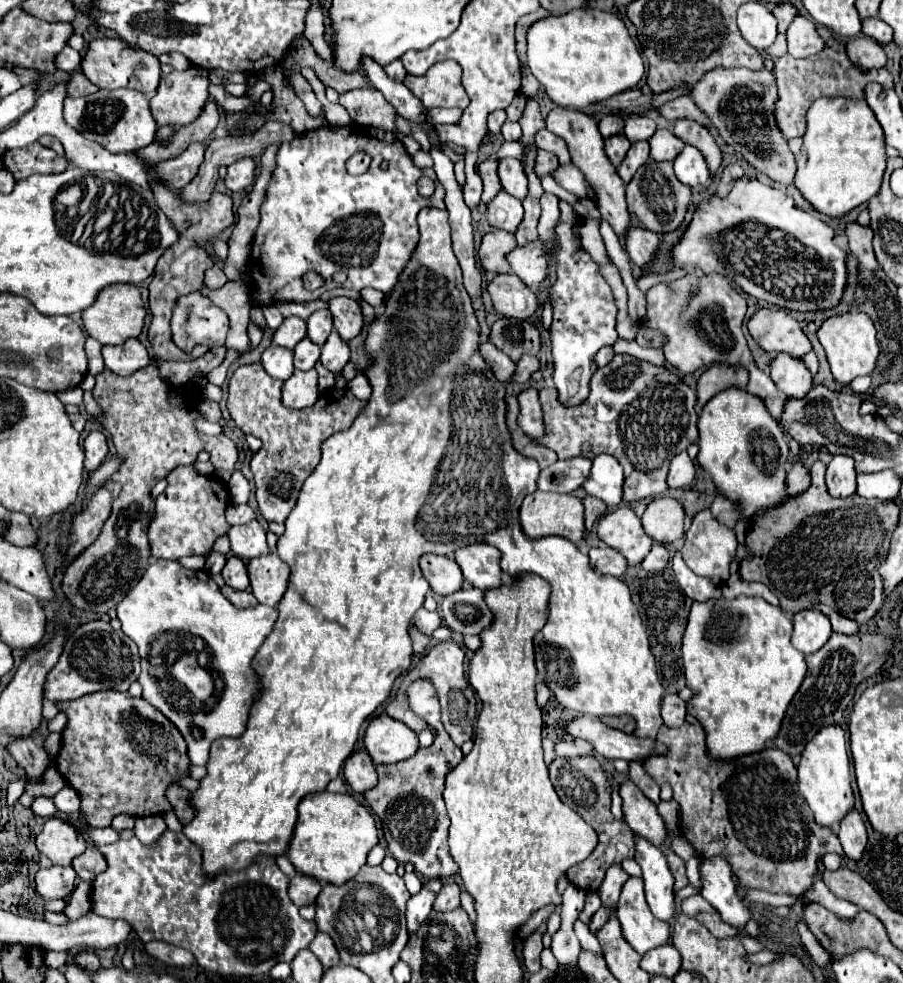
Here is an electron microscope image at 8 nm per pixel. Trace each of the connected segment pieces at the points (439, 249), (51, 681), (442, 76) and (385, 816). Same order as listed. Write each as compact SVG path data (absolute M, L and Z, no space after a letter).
M422 209L418 213L418 225L420 225L420 241L406 263L406 269L402 271L402 277L398 279L398 285L384 297L384 313L376 315L372 323L368 325L368 337L364 341L364 351L370 355L370 367L366 369L368 383L372 387L372 395L362 409L362 413L356 417L350 429L340 431L330 435L322 443L322 459L318 467L310 473L310 477L304 481L304 487L300 491L300 497L292 509L292 513L286 519L286 531L278 539L278 555L284 563L290 567L290 579L288 579L288 589L282 597L282 601L276 605L278 609L278 621L274 623L272 633L266 637L264 645L258 649L254 655L252 667L262 679L264 691L258 701L254 701L248 717L248 727L240 737L224 737L216 739L210 749L210 761L206 765L208 775L200 781L200 789L194 791L192 797L192 807L196 811L196 817L184 825L184 835L194 841L196 845L202 847L204 851L204 871L208 875L220 873L224 869L244 869L248 867L258 853L266 855L280 855L288 849L288 841L292 837L296 817L298 817L298 803L302 801L304 795L310 793L320 793L326 789L326 785L338 777L342 763L352 755L354 745L358 741L358 733L362 723L376 711L378 705L382 705L392 691L394 681L398 675L410 669L412 661L412 641L408 635L410 621L414 613L422 607L424 597L428 593L426 589L426 579L420 573L418 561L426 553L436 553L436 555L452 555L458 549L472 545L472 543L488 543L498 547L502 553L502 571L508 575L522 577L526 573L540 575L544 581L550 583L550 597L548 597L548 621L546 625L536 633L534 637L534 651L536 651L536 667L538 673L544 673L546 685L552 689L556 695L556 701L572 711L578 713L588 713L588 715L632 715L636 719L636 737L657 738L657 734L663 720L660 715L660 701L664 695L664 687L660 681L659 674L656 673L656 663L654 655L650 653L650 643L646 635L646 627L640 619L640 613L636 605L632 603L630 589L624 581L616 577L602 577L600 573L594 571L590 565L590 557L580 553L578 547L560 535L548 535L542 539L530 539L526 533L522 533L520 525L520 505L526 495L538 489L538 473L542 471L538 461L530 457L522 457L514 445L512 437L506 425L506 387L498 379L494 379L492 369L486 365L484 357L480 357L480 323L474 315L474 307L470 301L470 295L466 293L462 285L462 269L458 265L458 259L452 251L452 241L450 241L450 225L448 225L448 213L442 209Z
M98 619L80 625L64 643L64 651L54 669L46 675L44 685L44 719L54 719L56 703L78 699L104 689L128 691L130 683L140 675L138 647L122 631L114 631L108 621Z
M442 61L428 69L426 75L408 75L404 85L422 101L426 109L432 107L460 107L466 109L470 103L460 83L462 69L456 61Z
M416 681L408 689L408 701L414 713L418 713L430 727L434 727L436 737L434 743L426 749L418 749L412 759L394 763L394 765L378 765L378 785L366 791L366 803L380 817L384 839L388 843L390 855L398 863L412 863L416 873L424 879L450 879L458 873L456 861L450 857L448 849L448 827L450 819L446 813L446 805L442 799L444 777L450 769L454 769L462 761L462 751L444 731L440 721L440 707L430 681Z

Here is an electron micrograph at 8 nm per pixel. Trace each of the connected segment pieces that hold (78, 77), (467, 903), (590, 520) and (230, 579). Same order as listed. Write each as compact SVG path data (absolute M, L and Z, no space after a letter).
M72 73L68 79L68 97L84 97L96 93L98 87L92 85L84 73Z
M462 886L462 893L461 893L461 907L467 912L469 919L472 922L475 922L476 913L474 908L474 900L473 897L465 891Z
M586 495L582 503L584 503L584 509L586 509L586 531L590 531L592 525L606 513L608 507L600 499L590 497L590 495Z
M228 557L226 567L222 569L222 577L224 577L226 585L230 585L230 587L234 587L234 589L238 589L238 591L248 589L248 585L250 585L246 565L244 565L244 561L238 559L238 557Z

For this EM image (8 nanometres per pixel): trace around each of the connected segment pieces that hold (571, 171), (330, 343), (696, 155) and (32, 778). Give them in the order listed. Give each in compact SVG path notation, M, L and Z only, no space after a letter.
M574 163L560 165L560 169L556 169L556 171L552 173L552 177L554 177L554 181L556 181L560 187L564 187L566 191L578 195L580 199L588 195L588 191L586 191L586 179L584 179L582 171L580 171Z
M332 331L328 341L322 347L322 357L320 357L322 365L326 365L328 371L338 375L342 371L342 367L348 363L348 359L350 359L350 349L348 349L346 341L342 341L336 331Z
M686 145L682 149L682 153L676 157L674 165L676 165L676 177L688 187L696 187L710 179L710 171L708 171L708 165L706 165L702 153L698 149L694 149L692 145Z
M16 739L10 743L8 751L18 761L18 765L24 767L30 783L40 783L48 765L56 761L56 755L48 753L44 747L36 745L32 739Z

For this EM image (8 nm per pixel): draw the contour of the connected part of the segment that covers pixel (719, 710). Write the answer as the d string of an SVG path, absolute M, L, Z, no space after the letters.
M738 597L738 599L714 599L714 601L706 601L706 603L698 603L694 601L692 603L692 609L690 609L690 617L688 617L688 625L686 625L686 631L684 631L684 639L682 639L682 661L684 661L684 671L686 671L686 685L692 689L692 699L688 701L688 713L694 715L706 729L706 745L710 749L710 755L714 759L734 759L734 757L740 757L740 755L746 755L746 753L754 753L754 751L760 751L764 749L778 733L780 729L780 723L782 723L782 717L786 713L786 707L788 703L792 701L794 693L798 691L804 675L806 675L806 661L804 661L804 653L796 651L790 643L790 635L792 635L792 621L790 617L780 609L780 607L774 607L770 603L766 603L764 599L760 597Z

